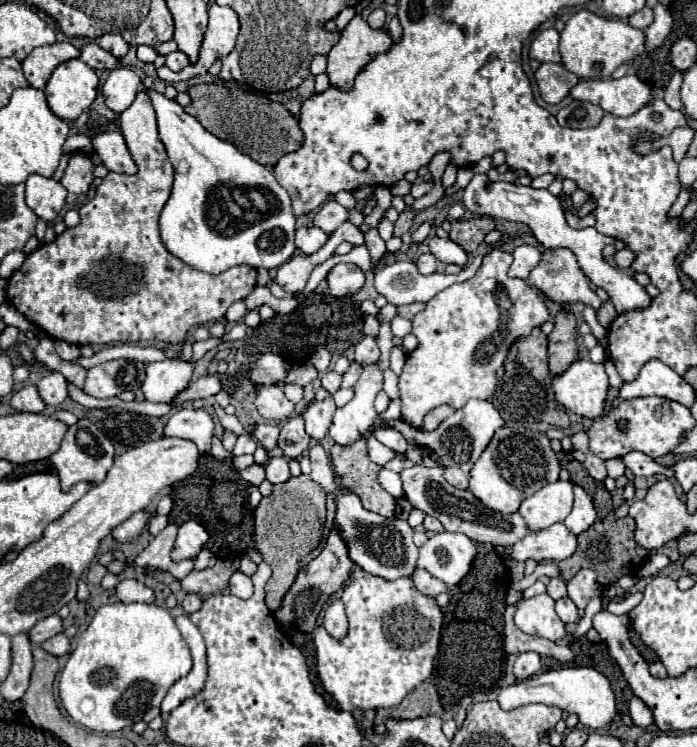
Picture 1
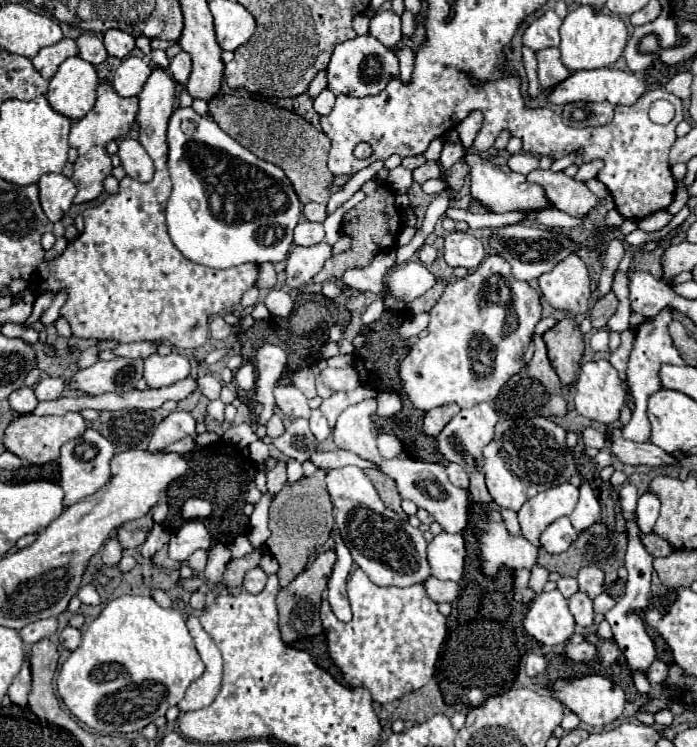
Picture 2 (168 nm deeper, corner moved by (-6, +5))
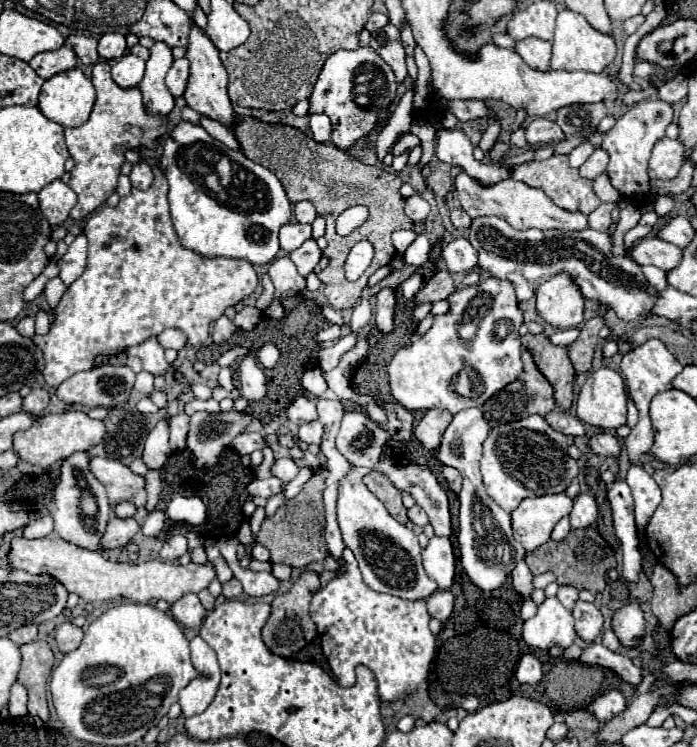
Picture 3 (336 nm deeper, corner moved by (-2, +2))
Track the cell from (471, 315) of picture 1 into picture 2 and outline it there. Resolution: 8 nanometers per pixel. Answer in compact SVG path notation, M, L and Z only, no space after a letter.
M499 254L487 256L475 272L449 282L431 308L427 336L415 342L399 366L405 394L419 410L451 402L463 408L493 402L505 382L523 368L521 356L531 342L541 312L539 292L529 282L513 278L505 258L499 258Z

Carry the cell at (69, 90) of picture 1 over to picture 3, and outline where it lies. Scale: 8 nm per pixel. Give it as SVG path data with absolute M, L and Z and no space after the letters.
M79 67L53 75L39 93L41 113L63 127L83 125L91 115L93 103L95 87Z

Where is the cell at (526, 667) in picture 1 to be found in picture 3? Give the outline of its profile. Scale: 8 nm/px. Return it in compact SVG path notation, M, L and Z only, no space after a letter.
M523 655L519 665L517 665L517 671L515 671L515 679L519 683L527 683L527 685L535 685L539 683L543 677L543 665L537 657L533 655Z

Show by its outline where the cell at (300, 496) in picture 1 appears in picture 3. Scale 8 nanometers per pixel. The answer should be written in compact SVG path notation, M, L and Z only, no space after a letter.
M327 473L313 475L303 491L291 499L287 505L279 507L277 513L261 523L261 531L257 535L257 543L267 547L271 553L271 563L287 563L291 567L305 567L313 561L323 561L329 557L329 549L323 537L325 517L323 517L323 489L325 489Z

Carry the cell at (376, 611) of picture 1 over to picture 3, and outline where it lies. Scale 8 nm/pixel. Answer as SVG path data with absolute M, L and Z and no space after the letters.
M345 547L343 557L343 571L319 589L311 601L311 619L321 635L323 653L341 687L355 684L355 667L363 663L377 675L381 701L403 699L413 693L419 683L428 680L435 657L437 645L429 628L431 617L425 601L405 601L369 589L363 583L351 549Z

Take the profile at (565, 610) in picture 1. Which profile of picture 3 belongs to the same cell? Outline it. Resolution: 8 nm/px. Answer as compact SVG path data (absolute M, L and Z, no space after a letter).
M577 601L573 609L573 617L575 617L575 631L583 641L593 643L601 635L605 619L593 603Z

